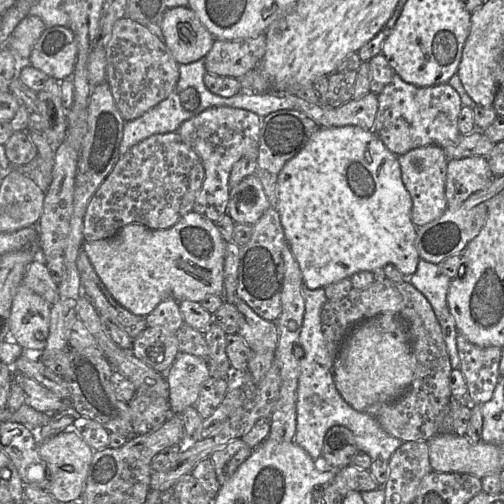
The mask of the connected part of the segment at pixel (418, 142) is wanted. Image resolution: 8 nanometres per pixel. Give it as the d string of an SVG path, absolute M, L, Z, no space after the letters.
M395 73L391 82L378 95L378 102L374 132L396 156L429 145L444 148L458 144L458 117L463 105L459 94L450 85L417 87L404 82Z

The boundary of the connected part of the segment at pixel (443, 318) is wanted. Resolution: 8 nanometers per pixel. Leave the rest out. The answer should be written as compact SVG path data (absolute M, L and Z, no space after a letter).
M420 259L415 273L409 277L409 282L431 305L441 327L451 367L460 370L460 359L456 344L458 330L447 305L447 293L451 279L442 274L436 264Z

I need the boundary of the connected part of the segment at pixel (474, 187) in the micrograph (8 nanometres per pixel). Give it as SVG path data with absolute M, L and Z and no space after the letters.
M475 156L448 160L445 199L447 207L458 207L493 179L487 158Z

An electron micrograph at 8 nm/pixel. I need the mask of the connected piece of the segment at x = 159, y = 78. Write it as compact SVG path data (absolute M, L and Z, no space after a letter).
M127 17L117 20L112 30L100 38L106 55L106 74L114 101L125 121L136 119L167 98L175 89L179 79L179 64L164 42L152 34L144 25Z

